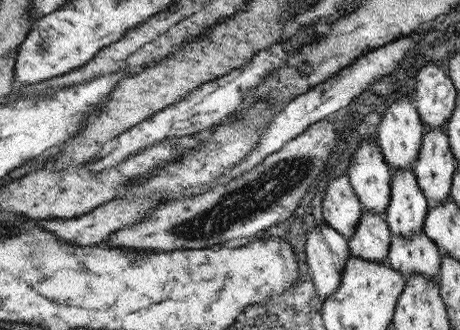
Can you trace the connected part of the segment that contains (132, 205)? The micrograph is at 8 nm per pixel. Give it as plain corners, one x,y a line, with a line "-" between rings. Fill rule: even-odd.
422,27
420,33
402,35
400,39
396,39
396,41
392,41
392,43
388,43
388,45
376,47
376,49
372,49
370,53
360,55
352,65
348,65
348,67
340,69
338,73
334,73
330,79
326,79
326,81
314,85
312,89
308,89
306,93
294,97
290,103
284,105
284,109
282,109
278,115
274,115
272,123
266,127
266,131
264,131
262,137
260,137
260,143
252,149
252,153
250,153
242,163
238,163
236,167
230,167
226,173
222,173
222,175
220,175
216,181
212,181
212,183
206,183
206,185
202,185
202,187
192,187
192,189
186,189
186,191
178,191
178,193
174,193
174,191
172,191
172,193
162,193
162,191
158,191
158,193
150,193
148,197
146,197
146,195
144,195
144,197
142,197
142,195
140,195
140,197
132,197
132,199
130,199
130,197
128,197
128,199
120,197
120,199
102,203
102,205
98,205
96,209
92,209
90,213
80,215
80,217
74,217
74,219
42,219
42,221
38,221
38,223
40,223
40,227
42,227
44,231
50,231
52,235
56,235
58,241
72,243
72,245
76,245
76,247
82,247
82,245
90,245
90,247
94,247
94,245
104,245
104,241
108,241
110,235
114,235
118,229
128,227
128,225
138,223
138,221
144,221
144,217
146,217
154,207
166,203
166,201
174,201
174,199
180,199
180,197
202,195
202,193
206,193
206,191
210,191
210,189
214,189
214,187
226,185
228,181
232,181
232,179
240,177
242,173
250,171
252,167
260,165
264,157
268,157
270,153
276,153
278,149
282,149
284,143
288,143
288,141
292,141
294,137
298,137
300,133
304,133
304,131
306,131
310,125
314,125
316,121
326,121
326,119
330,119
330,117
334,117
334,115
340,115
340,113
352,103
354,97
358,97
360,93
364,93
364,91
368,89
368,85
374,85
374,83
380,81
382,77
390,75
390,73
398,67
398,63
404,59
404,55
406,55
410,49
414,49
414,45
420,41
420,35
424,35
424,33
426,33
426,31
424,31
424,27

